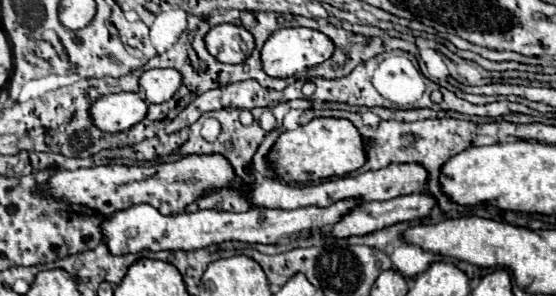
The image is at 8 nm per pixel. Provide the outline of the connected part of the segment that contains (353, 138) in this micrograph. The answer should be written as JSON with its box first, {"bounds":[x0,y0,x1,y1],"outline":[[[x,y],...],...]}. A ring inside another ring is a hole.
{"bounds":[268,118,366,184],"outline":[[[314,118],[308,124],[300,124],[298,130],[292,132],[282,132],[274,146],[268,152],[268,162],[276,172],[276,180],[282,184],[292,184],[292,182],[320,182],[332,176],[346,176],[348,172],[354,172],[366,162],[366,150],[364,150],[364,138],[360,132],[354,128],[350,120],[340,120],[340,118]]]}

